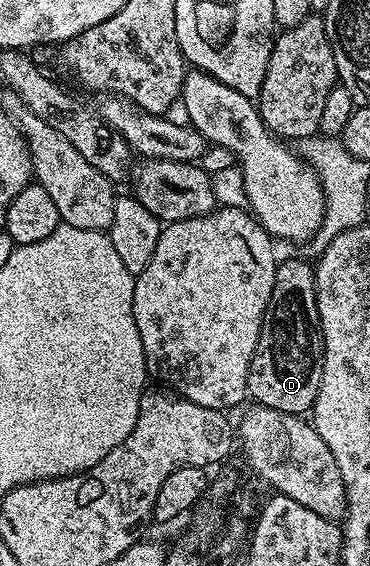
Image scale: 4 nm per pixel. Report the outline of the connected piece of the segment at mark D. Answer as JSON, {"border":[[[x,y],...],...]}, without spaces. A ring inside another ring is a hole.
{"border":[[[282,259],[277,266],[275,286],[271,290],[269,305],[261,323],[261,333],[255,354],[251,358],[251,366],[247,374],[248,395],[254,396],[256,403],[262,408],[274,408],[280,412],[305,414],[312,409],[319,382],[323,378],[323,350],[325,339],[321,333],[319,310],[315,302],[314,265],[305,260]]]}

